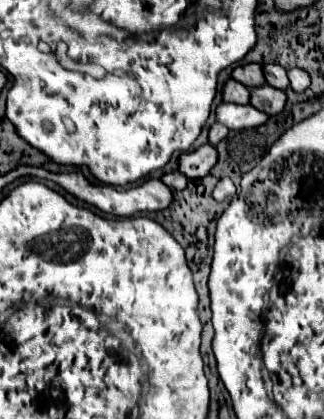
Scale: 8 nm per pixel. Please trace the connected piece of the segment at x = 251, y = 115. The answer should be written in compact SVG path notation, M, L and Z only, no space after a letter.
M223 102L217 108L217 122L221 122L223 126L227 126L229 130L245 130L245 128L255 128L265 124L269 116L257 108L253 108L251 104L241 106L241 104L231 104L231 102Z

